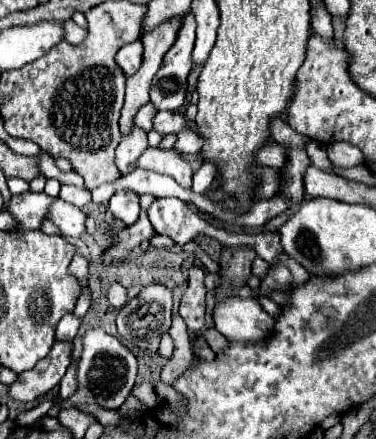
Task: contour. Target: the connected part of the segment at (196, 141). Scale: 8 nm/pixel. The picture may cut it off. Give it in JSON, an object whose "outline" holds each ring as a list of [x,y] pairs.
{"outline":[[[184,130],[178,134],[178,140],[174,144],[176,150],[180,150],[182,154],[194,154],[194,152],[200,152],[200,146],[202,146],[202,138],[196,134],[196,132],[190,132],[190,130]]]}

